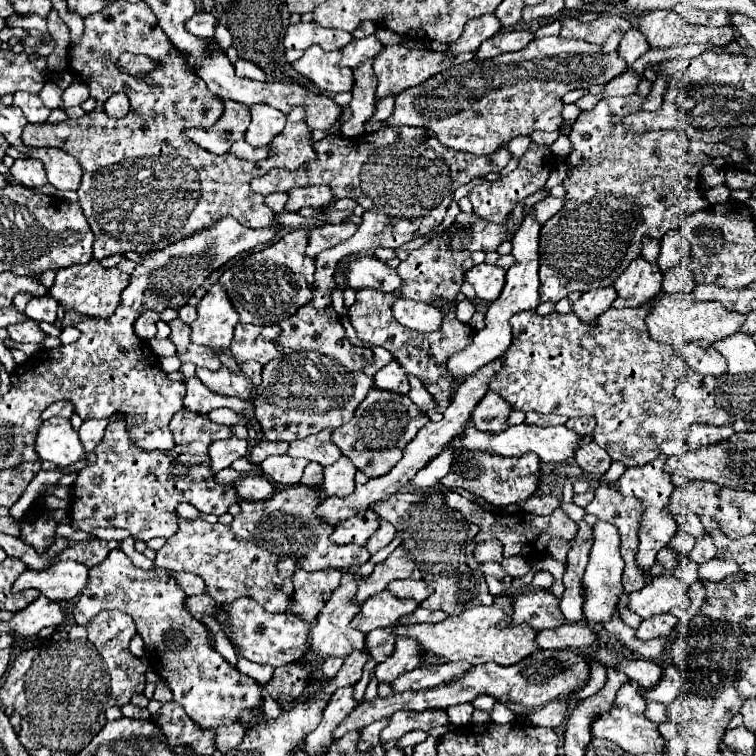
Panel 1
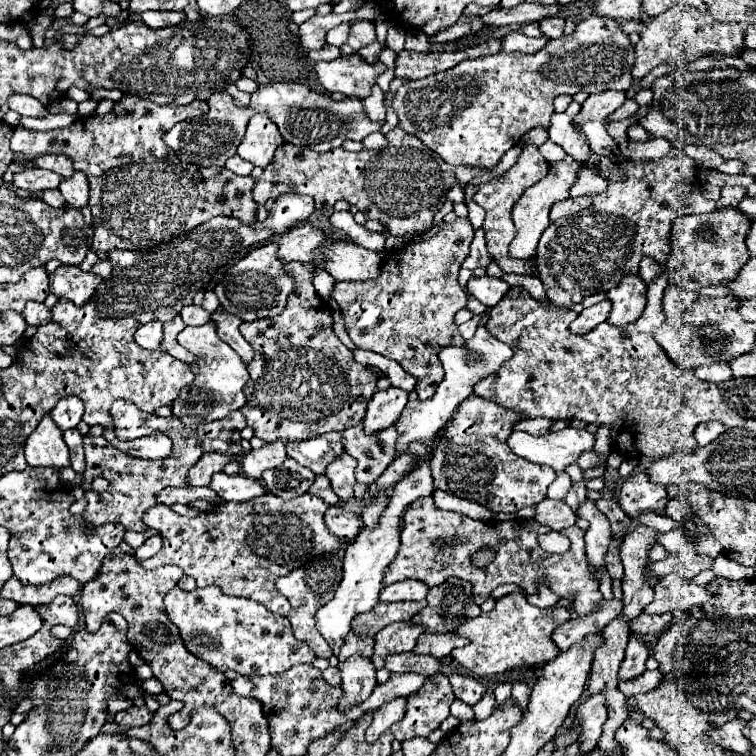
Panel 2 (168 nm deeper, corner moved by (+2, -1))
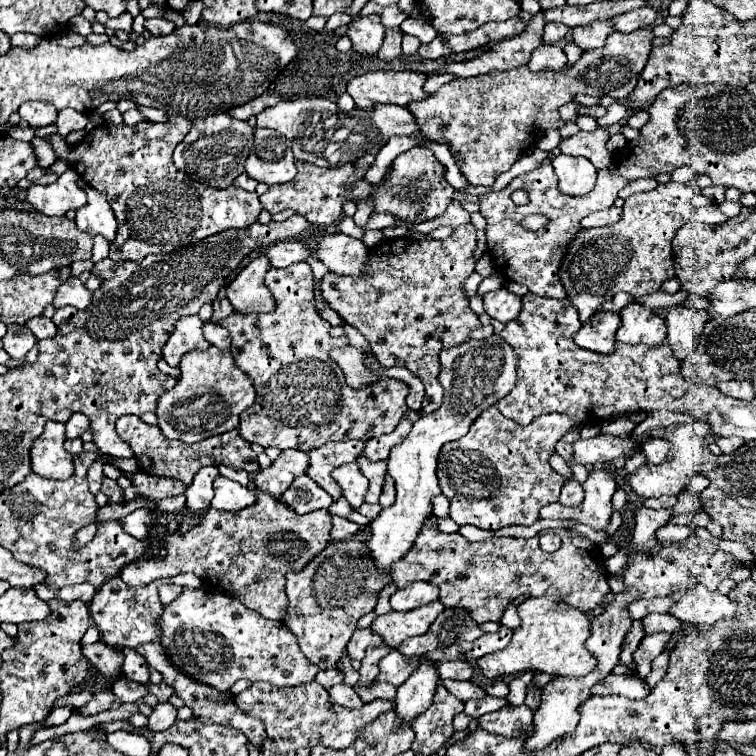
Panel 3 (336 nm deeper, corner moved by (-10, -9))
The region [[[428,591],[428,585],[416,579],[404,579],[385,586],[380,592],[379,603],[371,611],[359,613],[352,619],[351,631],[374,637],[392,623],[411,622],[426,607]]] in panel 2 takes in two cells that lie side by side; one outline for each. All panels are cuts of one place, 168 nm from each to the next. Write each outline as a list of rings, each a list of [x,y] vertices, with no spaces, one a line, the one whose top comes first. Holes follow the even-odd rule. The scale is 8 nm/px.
[[[404,579],[387,585],[380,592],[379,601],[393,603],[398,601],[426,600],[429,591],[424,581]]]
[[[426,600],[398,601],[387,603],[379,601],[371,611],[359,613],[351,621],[351,631],[358,635],[374,637],[384,627],[397,622],[411,622],[412,618],[426,607]]]

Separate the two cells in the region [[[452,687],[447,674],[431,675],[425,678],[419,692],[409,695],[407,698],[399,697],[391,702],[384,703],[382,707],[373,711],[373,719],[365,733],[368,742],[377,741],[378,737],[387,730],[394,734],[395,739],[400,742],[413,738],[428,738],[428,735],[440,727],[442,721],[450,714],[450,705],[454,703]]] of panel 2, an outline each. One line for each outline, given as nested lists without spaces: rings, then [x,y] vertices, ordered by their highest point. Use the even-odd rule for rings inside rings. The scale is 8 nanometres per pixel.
[[[440,672],[425,678],[419,692],[407,698],[404,719],[389,729],[400,742],[428,738],[451,715],[450,705],[455,701],[447,674]]]
[[[399,697],[373,711],[373,719],[365,733],[368,742],[377,741],[378,737],[404,719],[407,711],[408,698]]]

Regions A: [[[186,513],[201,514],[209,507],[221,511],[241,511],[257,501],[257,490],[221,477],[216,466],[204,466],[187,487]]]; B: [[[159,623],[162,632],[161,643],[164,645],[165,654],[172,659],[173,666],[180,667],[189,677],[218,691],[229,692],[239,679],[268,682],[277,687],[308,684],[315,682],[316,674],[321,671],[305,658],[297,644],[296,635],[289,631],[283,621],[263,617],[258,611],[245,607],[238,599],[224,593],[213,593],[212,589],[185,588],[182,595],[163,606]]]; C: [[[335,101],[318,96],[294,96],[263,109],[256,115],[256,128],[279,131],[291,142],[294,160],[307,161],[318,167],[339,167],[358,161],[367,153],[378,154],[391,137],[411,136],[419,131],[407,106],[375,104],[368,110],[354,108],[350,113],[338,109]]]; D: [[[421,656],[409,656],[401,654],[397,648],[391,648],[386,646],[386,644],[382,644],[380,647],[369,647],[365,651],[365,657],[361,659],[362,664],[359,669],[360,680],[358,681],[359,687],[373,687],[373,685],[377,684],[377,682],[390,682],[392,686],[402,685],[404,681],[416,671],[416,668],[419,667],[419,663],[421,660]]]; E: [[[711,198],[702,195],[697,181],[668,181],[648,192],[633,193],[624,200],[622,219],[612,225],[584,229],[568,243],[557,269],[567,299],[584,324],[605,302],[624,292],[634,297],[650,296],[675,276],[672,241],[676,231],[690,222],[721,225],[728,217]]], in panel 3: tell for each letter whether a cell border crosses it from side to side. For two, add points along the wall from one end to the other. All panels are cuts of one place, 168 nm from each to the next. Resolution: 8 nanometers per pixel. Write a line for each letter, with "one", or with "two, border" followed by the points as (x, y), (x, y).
A: two, border (219, 476), (212, 482), (211, 506)
B: one
C: one
D: two, border (392, 650), (378, 662), (377, 681)
E: one

